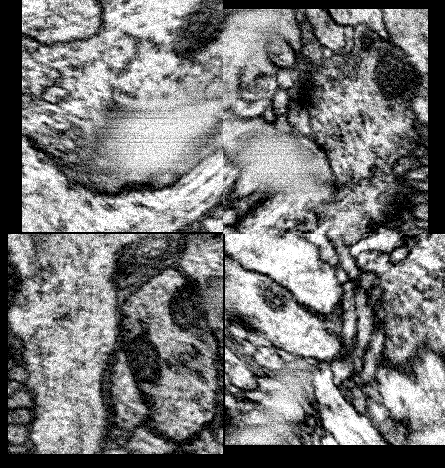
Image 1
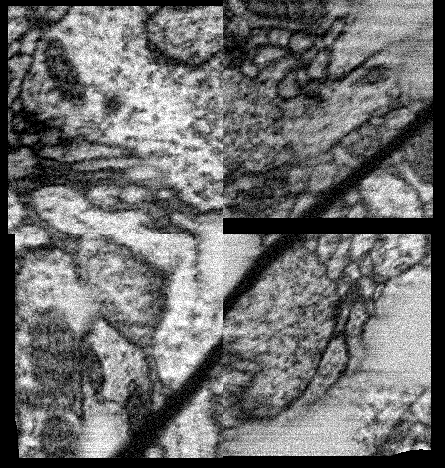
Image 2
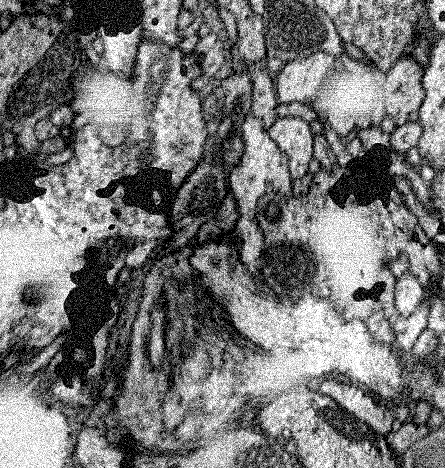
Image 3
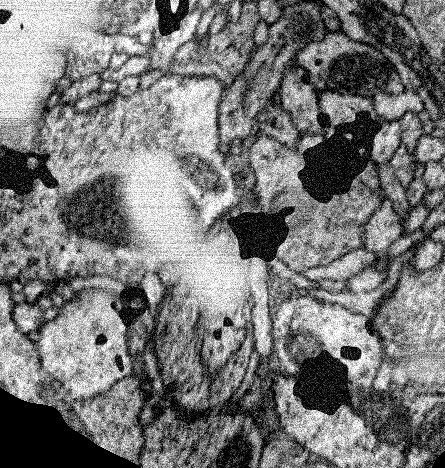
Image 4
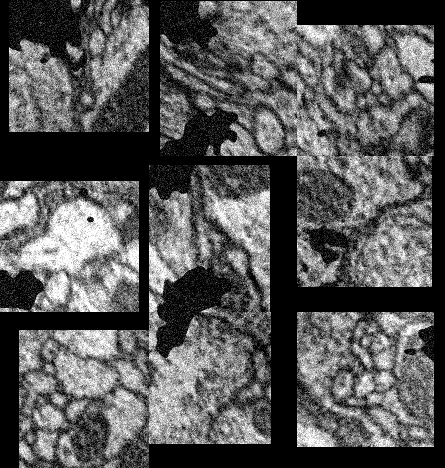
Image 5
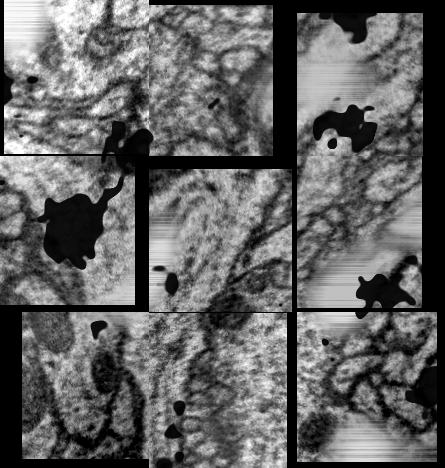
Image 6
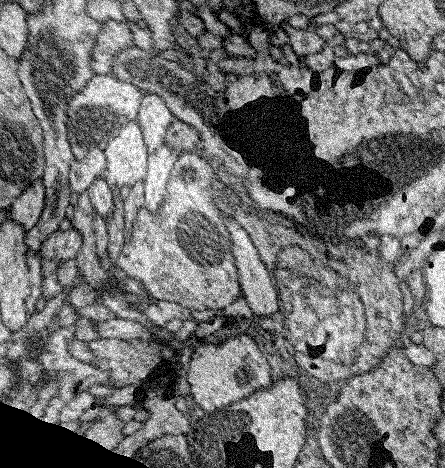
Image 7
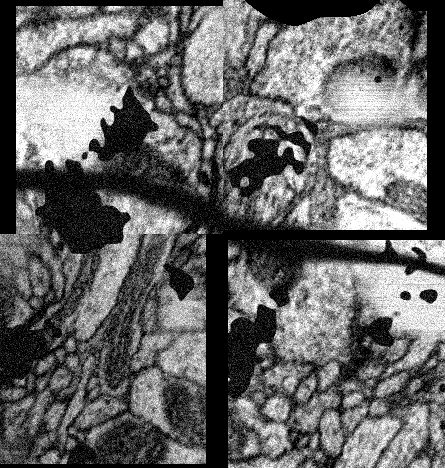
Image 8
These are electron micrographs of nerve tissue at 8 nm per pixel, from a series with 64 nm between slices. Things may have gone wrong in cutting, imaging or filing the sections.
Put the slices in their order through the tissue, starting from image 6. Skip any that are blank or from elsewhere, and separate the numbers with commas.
6, 1, 2, 3, 5, 8, 7, 4

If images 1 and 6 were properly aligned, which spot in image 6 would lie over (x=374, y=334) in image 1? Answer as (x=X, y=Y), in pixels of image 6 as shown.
(x=244, y=136)

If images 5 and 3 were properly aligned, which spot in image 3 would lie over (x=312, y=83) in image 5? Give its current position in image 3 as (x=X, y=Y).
(x=219, y=80)

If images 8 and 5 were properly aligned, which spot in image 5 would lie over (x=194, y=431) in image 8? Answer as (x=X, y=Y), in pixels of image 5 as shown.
(x=88, y=449)

